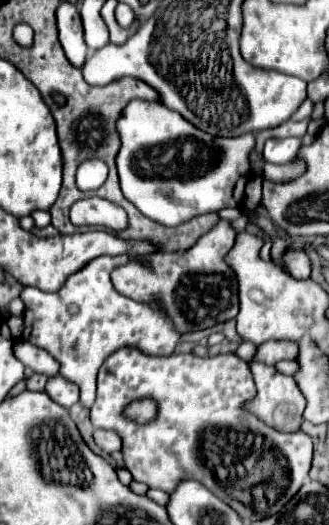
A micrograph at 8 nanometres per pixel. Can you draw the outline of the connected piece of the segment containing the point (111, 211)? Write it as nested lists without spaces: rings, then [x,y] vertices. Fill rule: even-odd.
[[[87,197],[71,207],[71,223],[77,227],[99,225],[123,231],[127,229],[127,213],[115,203],[109,203],[99,197]]]

